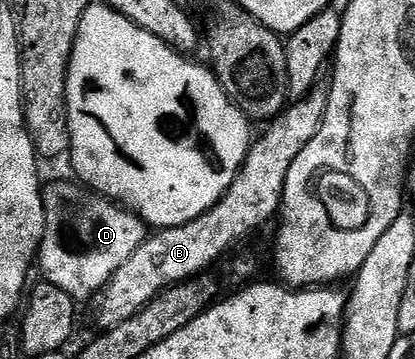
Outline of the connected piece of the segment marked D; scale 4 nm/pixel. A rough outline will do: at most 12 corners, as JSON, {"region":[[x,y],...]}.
{"region":[[81,184],[45,186],[37,268],[93,302],[145,243],[136,213]]}

